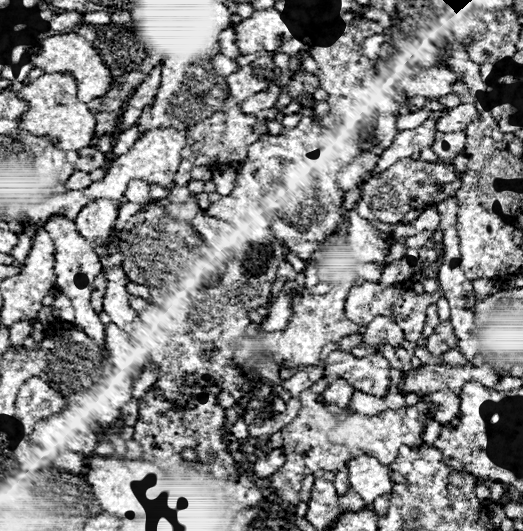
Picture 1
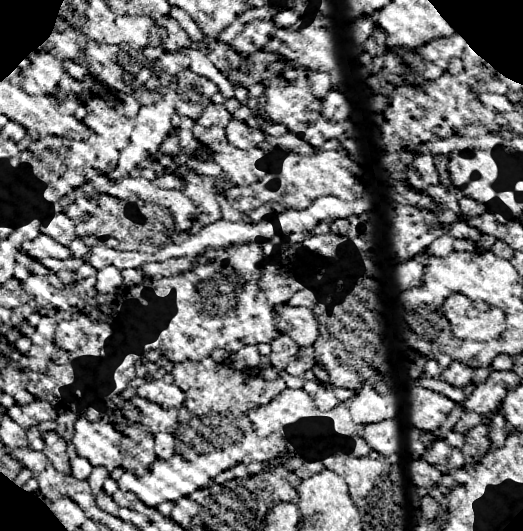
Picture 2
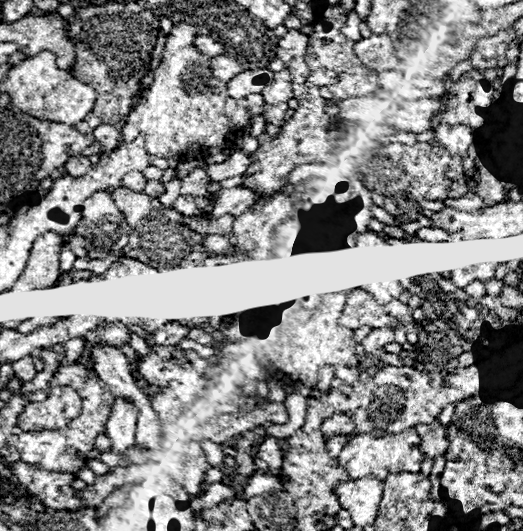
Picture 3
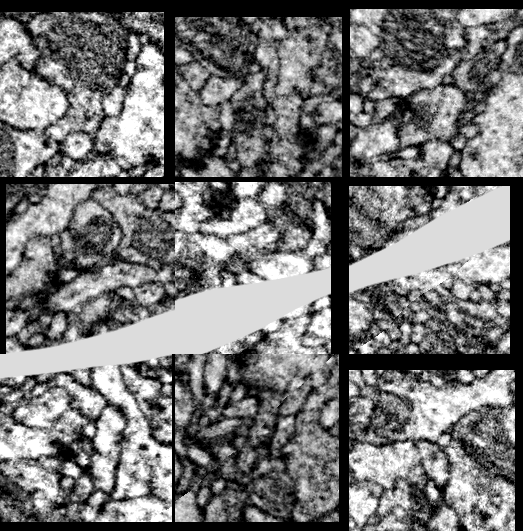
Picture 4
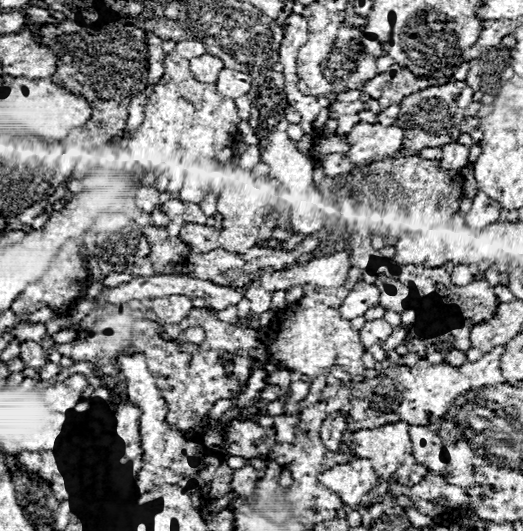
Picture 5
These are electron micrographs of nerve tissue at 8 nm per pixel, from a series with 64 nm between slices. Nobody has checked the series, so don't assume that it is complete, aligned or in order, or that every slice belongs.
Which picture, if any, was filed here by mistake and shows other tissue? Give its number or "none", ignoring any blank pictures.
none

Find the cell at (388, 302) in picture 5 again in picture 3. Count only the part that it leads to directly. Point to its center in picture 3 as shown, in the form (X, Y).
(386, 288)

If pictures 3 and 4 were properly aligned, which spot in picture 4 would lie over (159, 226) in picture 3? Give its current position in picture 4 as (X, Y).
(148, 225)

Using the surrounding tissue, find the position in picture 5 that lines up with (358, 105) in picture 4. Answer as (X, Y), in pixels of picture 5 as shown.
(371, 109)

